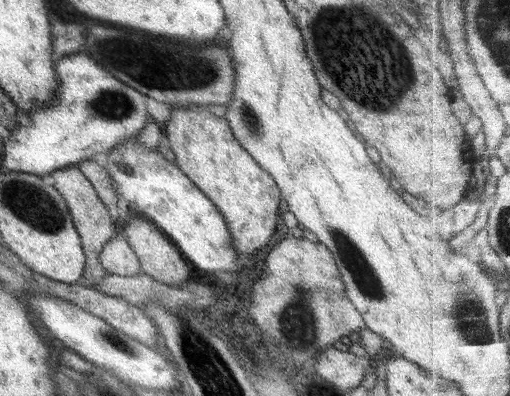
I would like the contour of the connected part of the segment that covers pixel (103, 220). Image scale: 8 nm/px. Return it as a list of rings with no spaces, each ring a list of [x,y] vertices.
[[[69,166],[63,169],[57,169],[50,173],[54,179],[54,188],[59,195],[65,200],[69,215],[71,216],[74,228],[80,237],[83,256],[85,257],[85,269],[81,275],[81,284],[87,288],[93,288],[101,284],[103,276],[106,275],[103,267],[99,265],[99,253],[107,240],[115,235],[117,223],[111,222],[111,217],[103,203],[97,198],[95,191],[84,174],[84,168],[80,166]]]

